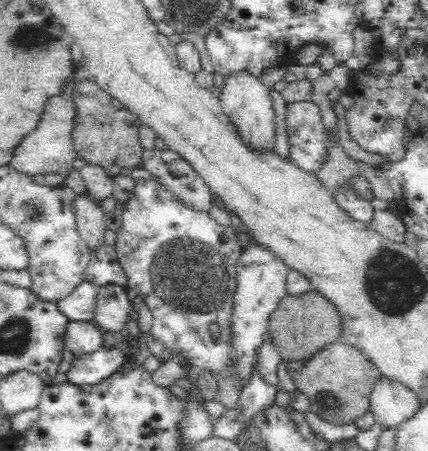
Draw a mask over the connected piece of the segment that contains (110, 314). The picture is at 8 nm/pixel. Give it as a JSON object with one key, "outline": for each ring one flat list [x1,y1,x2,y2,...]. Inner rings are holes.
{"outline":[[107,284,97,286,96,310,93,322,97,327,102,327,107,332,118,332,126,328,125,323,130,319,129,311,133,309,131,299,127,296,126,286]]}

